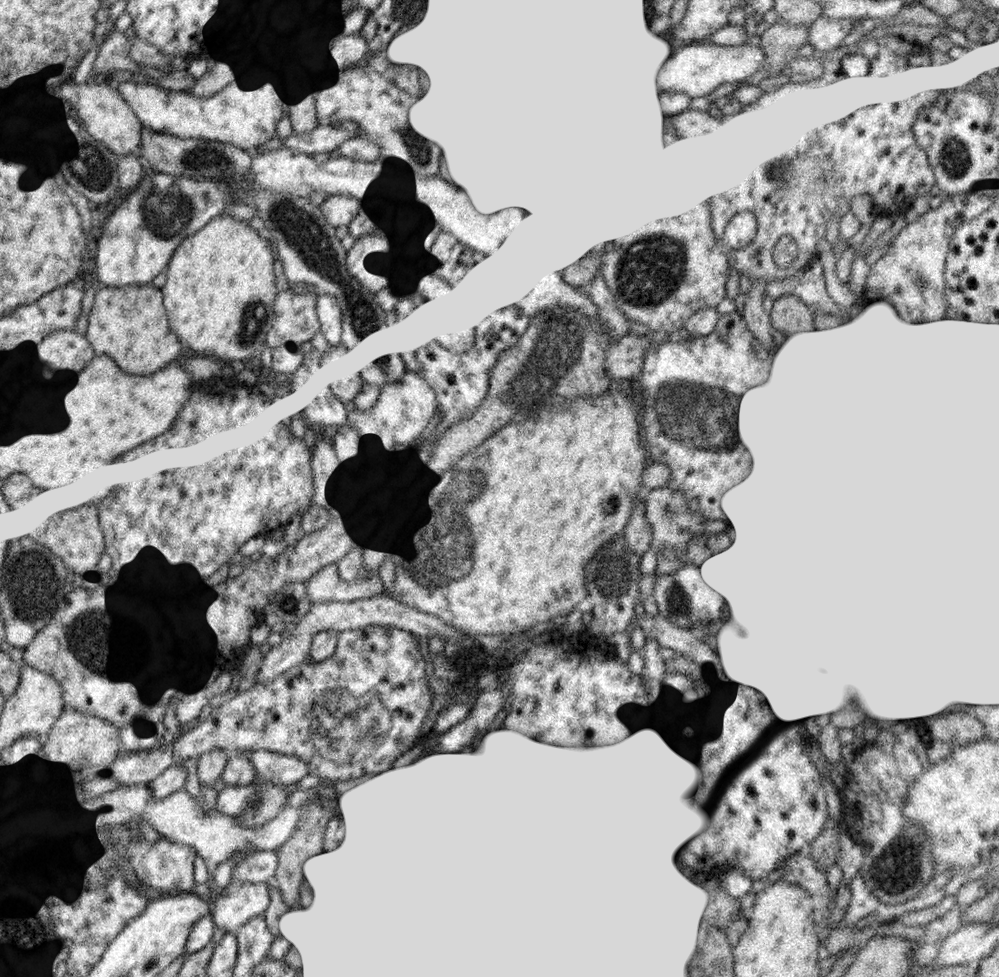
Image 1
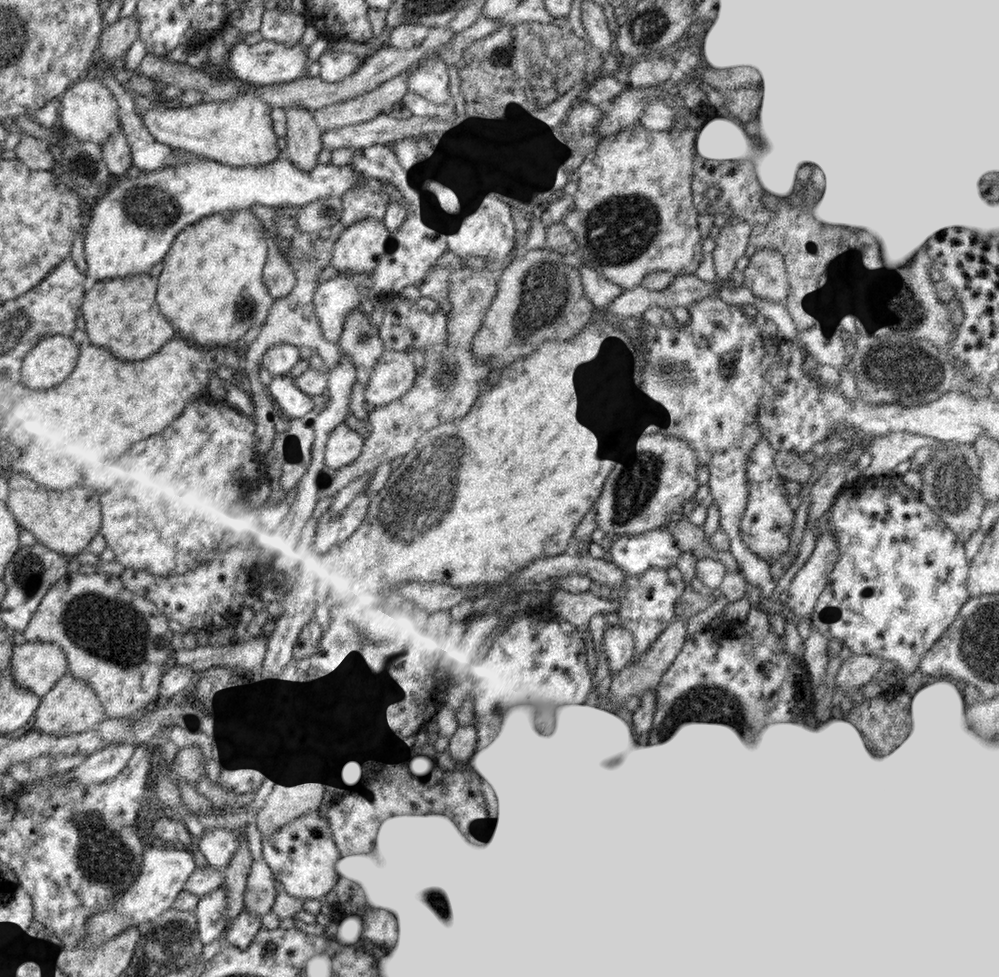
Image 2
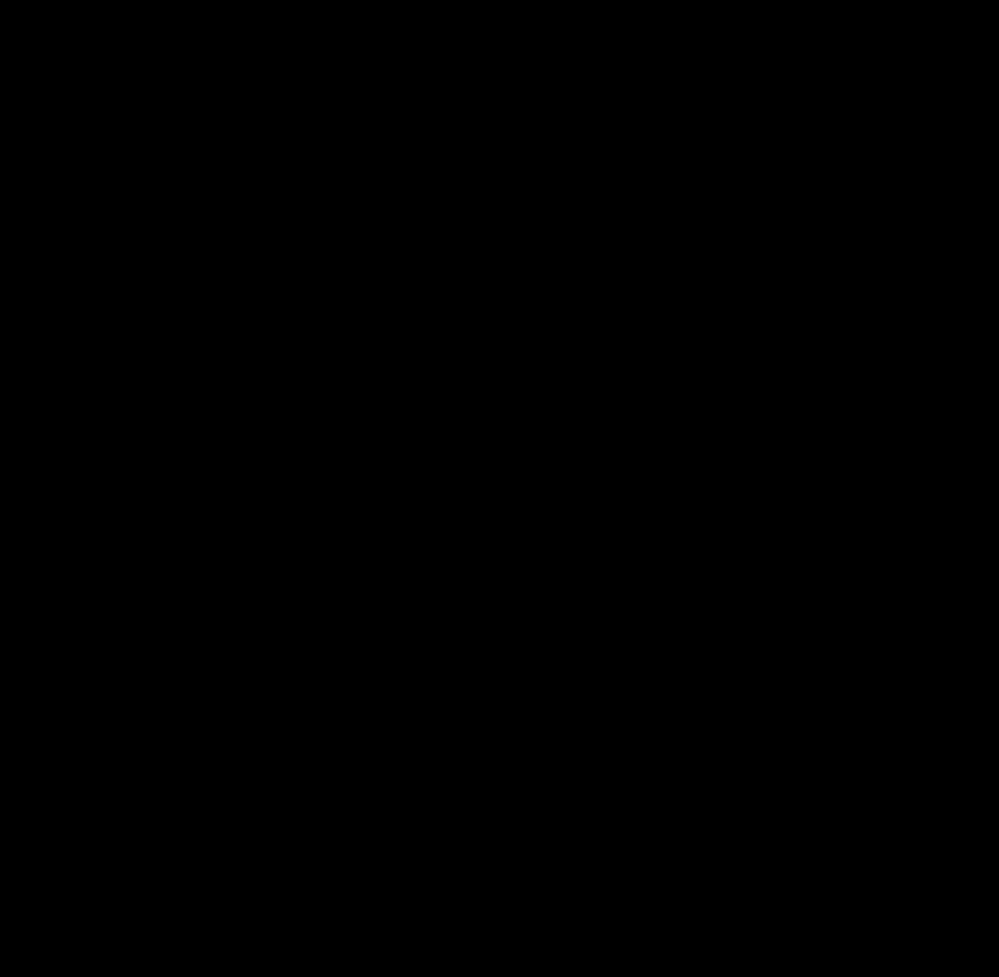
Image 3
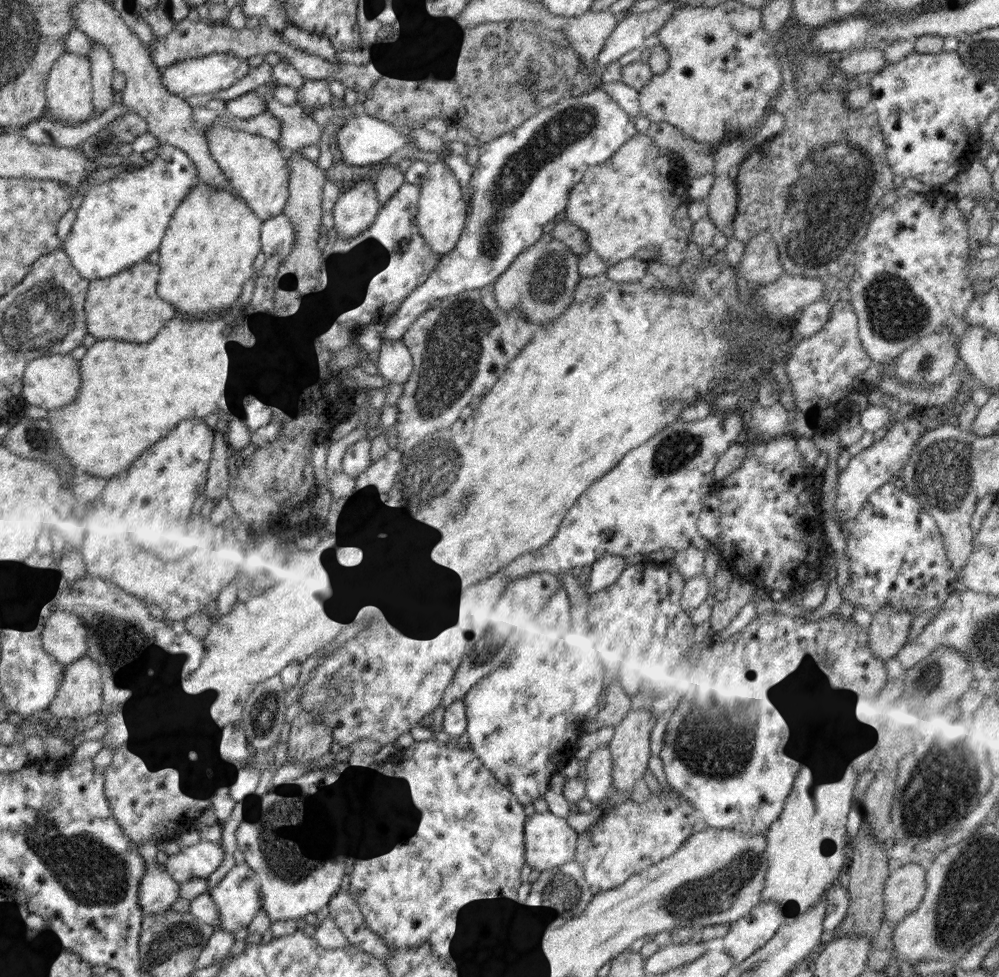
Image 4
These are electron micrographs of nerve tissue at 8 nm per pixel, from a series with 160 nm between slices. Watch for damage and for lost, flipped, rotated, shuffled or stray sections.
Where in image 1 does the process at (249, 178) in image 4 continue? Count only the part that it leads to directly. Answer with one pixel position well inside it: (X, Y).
(246, 115)

